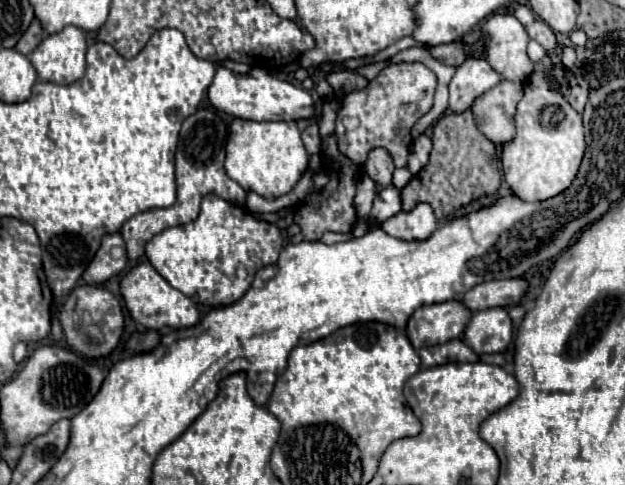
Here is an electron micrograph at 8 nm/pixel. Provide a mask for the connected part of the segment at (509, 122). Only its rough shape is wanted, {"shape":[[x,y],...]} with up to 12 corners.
{"shape":[[499,82],[473,104],[477,128],[497,146],[515,138],[523,84]]}

